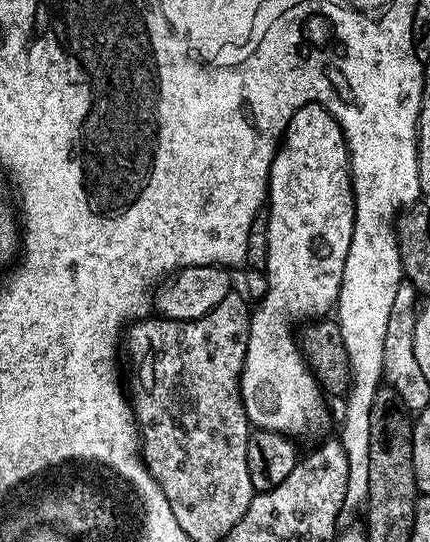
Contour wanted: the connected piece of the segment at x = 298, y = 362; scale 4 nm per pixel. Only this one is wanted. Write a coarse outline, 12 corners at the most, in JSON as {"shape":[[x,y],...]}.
{"shape":[[298,107],[268,176],[266,296],[240,377],[260,431],[318,435],[290,319],[335,310],[354,190],[342,126]]}

